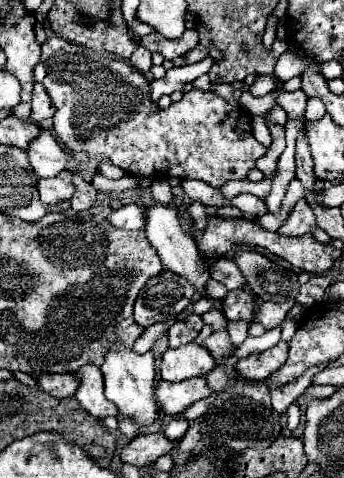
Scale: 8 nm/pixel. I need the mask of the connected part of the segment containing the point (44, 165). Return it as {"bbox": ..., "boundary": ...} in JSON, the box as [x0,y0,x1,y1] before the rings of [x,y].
{"bbox":[28,129,70,177],"boundary":[[[40,129],[40,135],[28,145],[28,161],[38,177],[56,177],[68,167],[70,153],[52,137],[48,129]]]}

